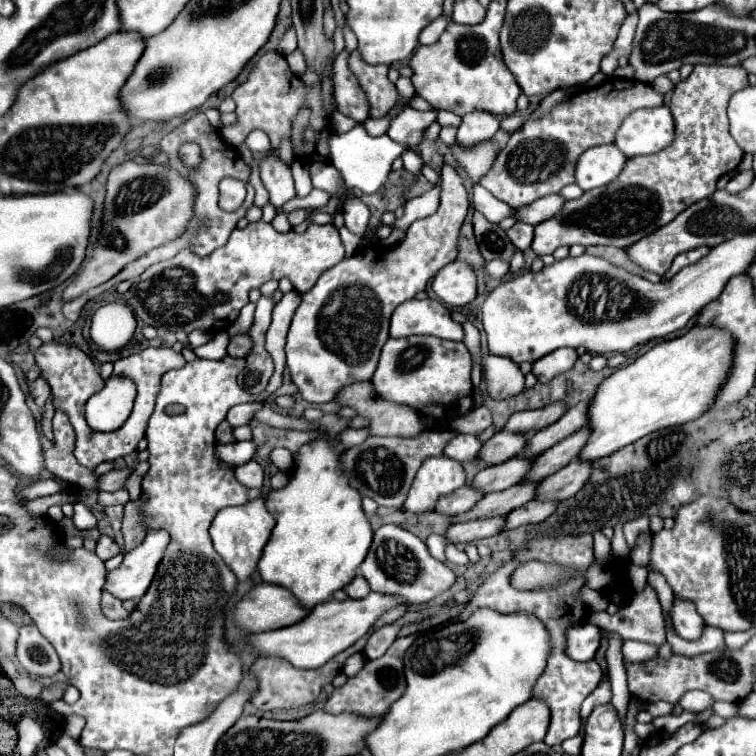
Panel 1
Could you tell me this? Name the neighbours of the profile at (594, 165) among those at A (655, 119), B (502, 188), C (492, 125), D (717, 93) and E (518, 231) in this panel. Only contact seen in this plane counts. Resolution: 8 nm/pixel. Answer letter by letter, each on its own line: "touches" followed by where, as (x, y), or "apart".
A: touches (620, 150)
B: touches (582, 153)
C: apart
D: touches (610, 181)
E: apart

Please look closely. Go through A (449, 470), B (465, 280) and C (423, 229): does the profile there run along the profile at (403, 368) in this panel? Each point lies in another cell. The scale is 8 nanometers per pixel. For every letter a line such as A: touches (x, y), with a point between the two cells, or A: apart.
A: apart
B: apart
C: touches (379, 358)

